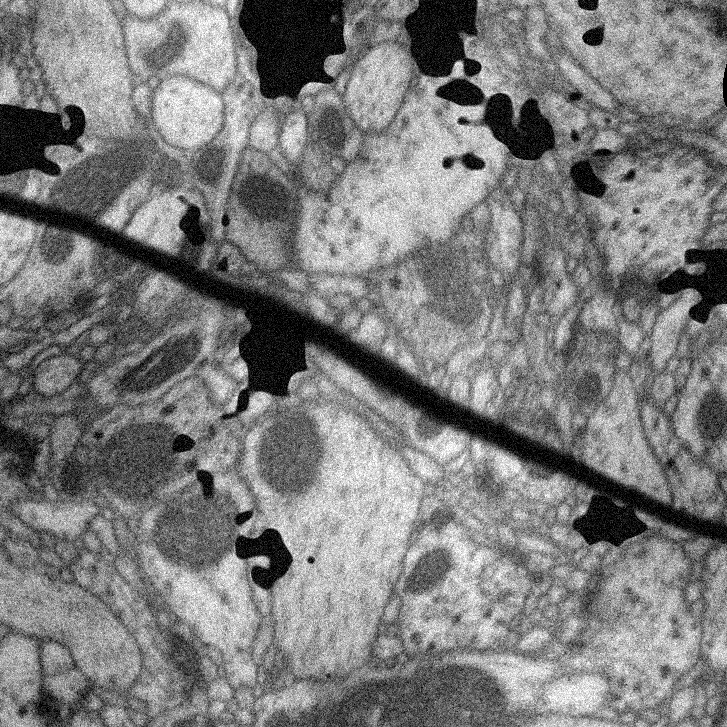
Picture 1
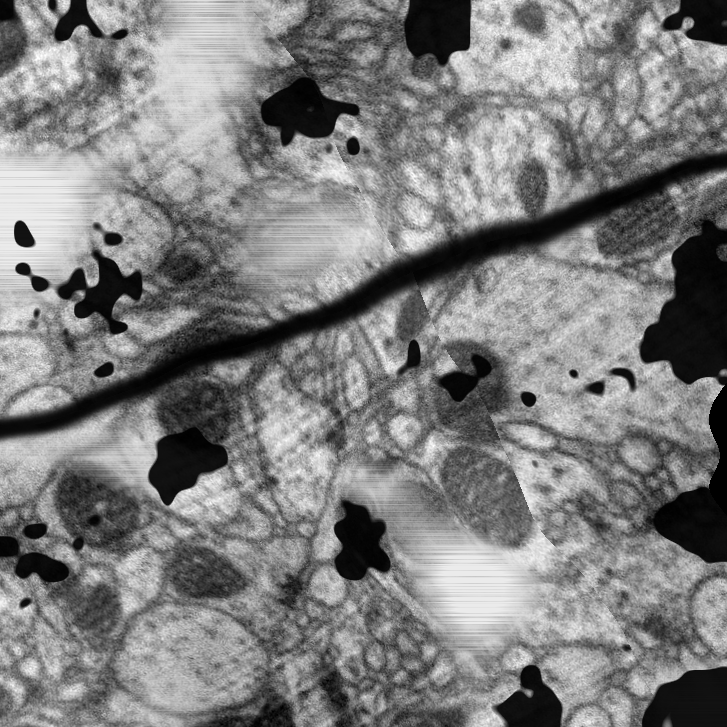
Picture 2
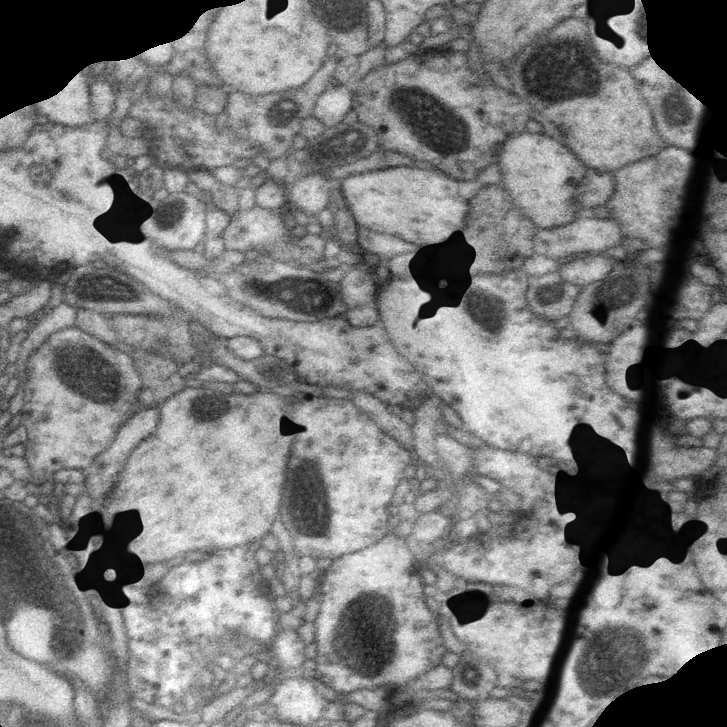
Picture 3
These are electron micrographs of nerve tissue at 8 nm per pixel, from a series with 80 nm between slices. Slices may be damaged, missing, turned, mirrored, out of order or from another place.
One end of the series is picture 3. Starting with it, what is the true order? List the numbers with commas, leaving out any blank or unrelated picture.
3, 1, 2

